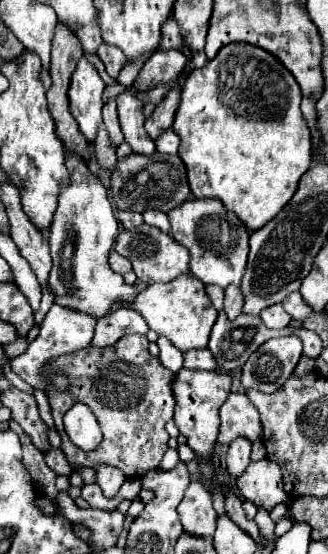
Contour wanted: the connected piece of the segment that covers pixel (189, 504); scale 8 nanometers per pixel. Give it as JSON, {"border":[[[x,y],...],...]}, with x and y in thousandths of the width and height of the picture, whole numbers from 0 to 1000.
{"border":[[[585,868],[573,875],[567,894],[543,912],[543,933],[561,962],[591,969],[652,969],[665,930],[646,915],[646,894],[616,868]]]}

